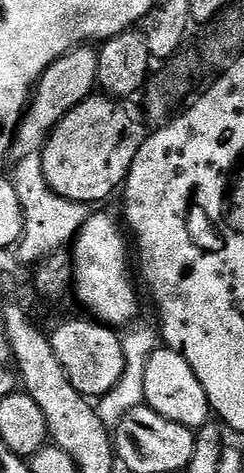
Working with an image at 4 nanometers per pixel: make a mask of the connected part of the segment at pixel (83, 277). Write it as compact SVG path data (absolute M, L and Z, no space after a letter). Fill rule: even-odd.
M95 210L88 221L84 221L72 244L72 279L75 284L78 282L79 301L91 311L87 312L97 322L115 329L125 328L139 318L138 295L130 280L130 267L126 264L126 243L122 240L121 231L124 231L124 227L119 216L117 219L106 211Z

